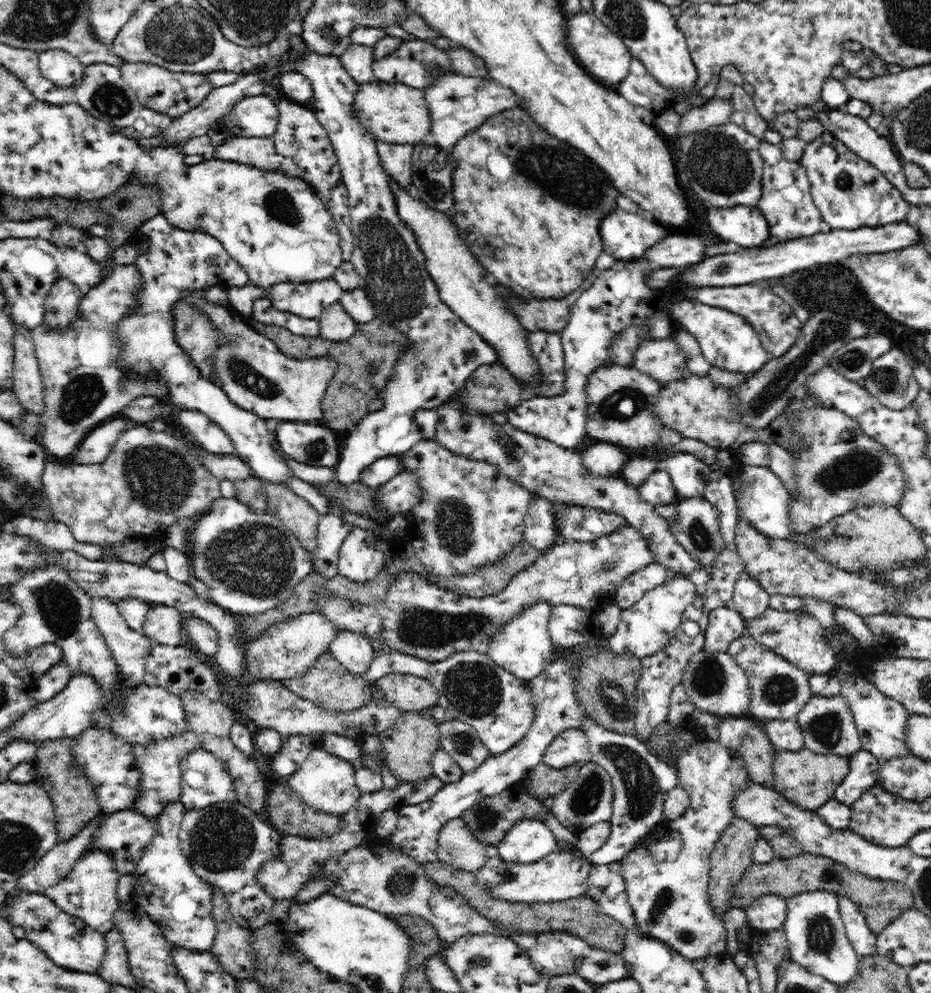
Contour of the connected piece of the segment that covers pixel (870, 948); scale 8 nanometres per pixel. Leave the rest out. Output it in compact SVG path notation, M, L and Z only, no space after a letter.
M844 896L838 900L838 908L846 934L850 939L850 944L860 958L875 955L877 937L868 927L865 916L860 912L859 906L850 898Z

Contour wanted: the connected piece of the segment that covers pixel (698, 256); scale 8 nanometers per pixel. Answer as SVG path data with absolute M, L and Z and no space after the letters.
M670 234L661 242L654 244L644 253L644 261L648 261L656 269L684 267L696 265L707 258L704 240L695 234Z

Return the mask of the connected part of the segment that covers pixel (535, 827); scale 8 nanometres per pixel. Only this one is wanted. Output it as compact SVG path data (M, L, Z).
M538 818L519 821L492 850L502 860L528 864L558 850L558 843L545 822Z

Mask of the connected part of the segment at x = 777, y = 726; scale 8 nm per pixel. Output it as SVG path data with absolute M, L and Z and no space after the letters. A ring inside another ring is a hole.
M770 720L761 722L771 744L781 751L798 752L805 743L796 720Z

